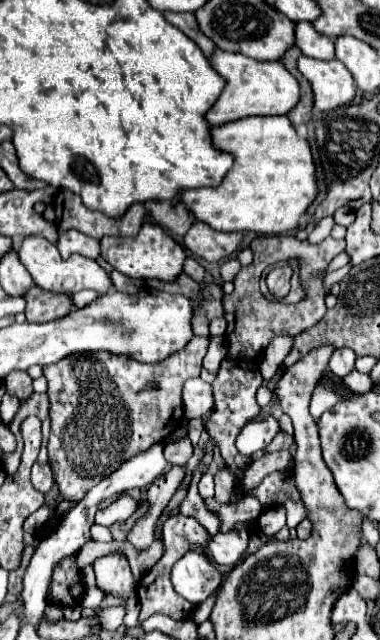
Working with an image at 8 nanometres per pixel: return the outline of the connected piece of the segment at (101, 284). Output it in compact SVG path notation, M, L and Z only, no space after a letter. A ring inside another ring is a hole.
M37 236L23 238L23 242L19 246L19 260L27 268L27 272L31 274L33 282L39 288L55 292L55 294L69 294L69 292L79 292L85 288L93 288L93 290L105 294L111 286L107 272L95 260L85 258L81 254L71 254L67 260L63 260L57 246L51 242L45 242L45 238L37 238Z

